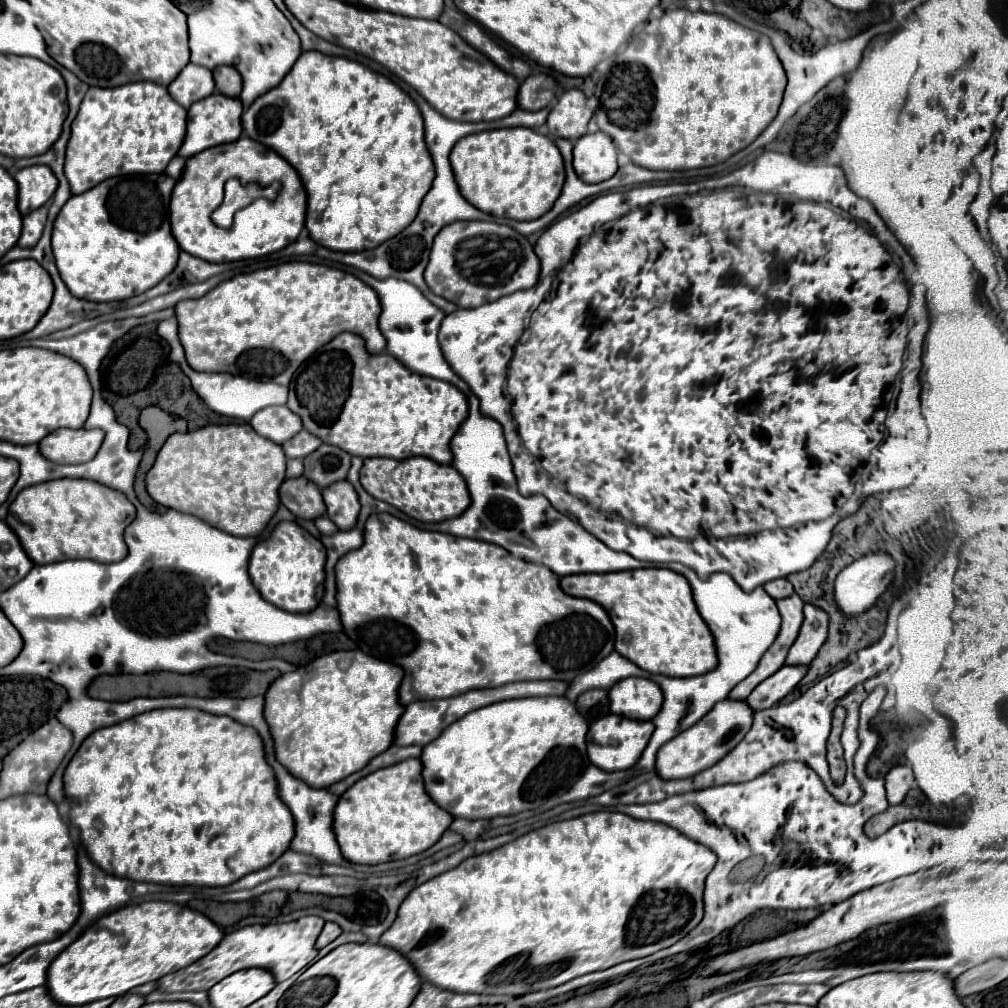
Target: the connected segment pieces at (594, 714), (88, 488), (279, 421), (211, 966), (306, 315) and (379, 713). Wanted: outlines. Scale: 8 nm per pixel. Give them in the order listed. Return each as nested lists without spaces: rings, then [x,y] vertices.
[[[590,689],[590,691],[582,693],[576,699],[576,709],[588,723],[592,723],[594,719],[600,719],[602,715],[608,715],[610,707],[608,707],[608,699],[606,699],[606,691]]]
[[[56,479],[22,489],[8,507],[6,523],[34,565],[66,559],[114,563],[128,553],[122,535],[134,515],[134,505],[120,491],[88,479]]]
[[[266,407],[250,419],[250,425],[266,439],[274,443],[284,443],[286,439],[294,437],[298,431],[302,431],[302,421],[290,413],[286,407]]]
[[[306,915],[306,917],[300,917],[298,921],[290,921],[290,923],[246,925],[242,929],[226,933],[222,937],[222,941],[196,963],[158,979],[156,989],[166,991],[166,993],[208,991],[212,985],[216,985],[224,977],[232,975],[240,969],[250,969],[250,967],[268,969],[274,975],[274,979],[280,983],[280,981],[292,977],[294,973],[298,973],[300,969],[304,969],[306,965],[310,965],[310,961],[318,955],[318,949],[314,947],[314,943],[316,943],[316,937],[320,935],[322,927],[324,927],[324,919],[316,917],[316,915]]]
[[[290,261],[268,269],[238,274],[228,281],[218,283],[200,299],[180,301],[174,311],[178,319],[178,337],[184,347],[186,361],[194,371],[224,371],[254,381],[268,381],[284,375],[286,371],[286,387],[290,385],[296,369],[314,351],[318,351],[322,343],[328,343],[338,333],[350,331],[360,335],[366,341],[366,349],[370,353],[378,353],[386,347],[386,339],[378,329],[378,295],[354,275],[346,275],[338,269],[316,263]]]
[[[334,651],[316,657],[306,667],[280,675],[264,695],[264,721],[274,739],[276,759],[296,779],[318,789],[326,789],[344,775],[362,769],[374,755],[384,753],[392,745],[394,725],[404,711],[404,707],[398,705],[400,681],[402,669],[398,665],[378,661],[362,651]]]

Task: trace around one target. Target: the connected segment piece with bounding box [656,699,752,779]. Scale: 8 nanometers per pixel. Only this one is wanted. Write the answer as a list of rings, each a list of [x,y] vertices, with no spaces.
[[[720,701],[712,711],[708,711],[696,725],[682,731],[674,739],[670,739],[666,745],[660,747],[656,753],[656,773],[662,779],[680,779],[696,775],[698,771],[704,771],[706,767],[714,765],[718,759],[722,759],[726,753],[730,753],[740,739],[746,735],[752,723],[752,711],[746,707],[746,701]]]

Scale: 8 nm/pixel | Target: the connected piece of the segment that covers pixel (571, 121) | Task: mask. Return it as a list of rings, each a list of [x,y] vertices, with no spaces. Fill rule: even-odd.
[[[570,89],[550,109],[548,115],[550,135],[576,141],[582,135],[586,135],[586,125],[590,117],[592,111],[586,105],[584,93],[580,89]]]

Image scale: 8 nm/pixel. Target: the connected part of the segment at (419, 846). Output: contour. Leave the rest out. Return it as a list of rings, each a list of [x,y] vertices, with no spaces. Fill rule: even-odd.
[[[406,759],[406,761],[400,761],[396,765],[378,769],[362,777],[360,781],[356,781],[350,789],[346,789],[340,795],[334,807],[334,835],[340,845],[342,857],[346,861],[362,863],[362,865],[376,865],[376,863],[386,863],[392,859],[404,859],[404,857],[422,853],[424,849],[432,847],[442,837],[442,833],[452,823],[452,815],[432,803],[432,799],[424,791],[420,773],[422,773],[420,761]]]

